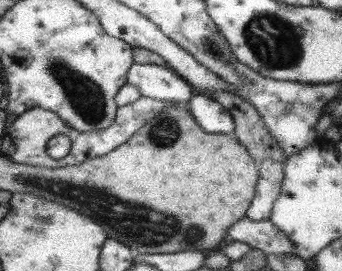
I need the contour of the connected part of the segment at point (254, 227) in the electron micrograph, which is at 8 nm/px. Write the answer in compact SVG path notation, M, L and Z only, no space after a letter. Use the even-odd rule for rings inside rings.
M244 216L227 231L227 241L241 241L257 247L266 255L275 253L295 253L295 245L289 237L270 220L254 221Z

